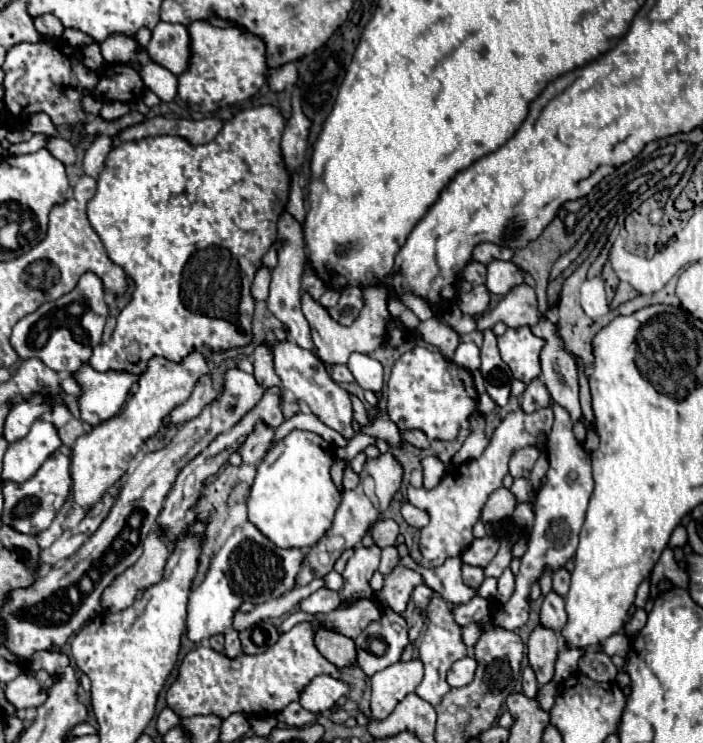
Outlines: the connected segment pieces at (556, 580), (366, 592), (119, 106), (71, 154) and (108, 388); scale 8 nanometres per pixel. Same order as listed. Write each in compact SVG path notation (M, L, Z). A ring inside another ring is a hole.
M561 568L553 574L553 592L559 594L559 596L567 596L567 592L569 592L569 572L565 568Z
M357 546L355 548L355 554L351 556L343 572L345 586L343 590L339 590L341 606L353 606L353 602L373 596L373 590L369 588L369 580L379 566L379 552L381 550L377 546L371 546L371 548Z
M106 102L99 115L106 120L114 120L130 112L130 106L122 102Z
M49 136L49 142L45 146L45 150L49 150L49 154L53 154L63 166L71 166L75 164L75 148L57 136Z
M85 364L73 376L83 388L83 394L79 398L81 420L91 426L97 426L97 422L105 422L105 418L113 418L113 414L117 414L117 410L125 406L125 398L137 382L135 374L97 372L89 364Z

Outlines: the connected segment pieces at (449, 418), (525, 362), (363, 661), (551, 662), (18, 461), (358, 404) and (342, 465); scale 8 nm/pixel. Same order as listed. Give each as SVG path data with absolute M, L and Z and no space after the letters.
M417 346L395 362L387 382L387 414L399 430L419 428L429 440L453 440L457 438L461 422L467 420L475 408L477 390L471 372L445 360L439 352Z
M529 326L517 330L507 328L507 332L497 338L497 346L503 362L511 368L513 378L529 384L541 374L539 352L543 348L543 340L537 338Z
M385 608L381 620L369 624L355 638L355 664L365 672L365 676L371 678L387 666L399 662L399 656L407 644L407 624L403 616L395 614L391 608Z
M541 626L531 632L531 638L527 642L527 658L539 684L547 684L553 680L559 646L561 638L557 636L557 632L545 630Z
M37 420L29 434L15 444L11 444L3 458L3 482L25 482L29 480L53 454L53 450L61 448L61 440L57 436L57 430L49 422Z
M351 396L351 402L353 402L353 418L361 424L361 426L367 426L369 424L369 418L367 418L367 412L363 408L363 402L357 398L357 396Z
M335 458L335 464L333 464L333 468L331 468L331 478L333 478L333 482L335 482L335 486L337 486L339 490L343 490L341 478L343 478L345 468L347 468L347 462L341 460L341 458Z

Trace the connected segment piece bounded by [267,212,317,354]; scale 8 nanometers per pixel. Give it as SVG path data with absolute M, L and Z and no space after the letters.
M283 212L279 222L277 222L277 230L279 230L279 240L283 240L283 246L279 250L279 264L277 268L271 272L271 290L269 290L269 298L267 298L267 308L271 310L271 314L283 322L285 330L287 330L287 338L293 340L295 344L299 344L301 348L317 354L317 350L313 350L313 340L311 340L311 330L309 324L301 312L301 276L305 272L305 238L303 238L303 230L299 226L299 222Z

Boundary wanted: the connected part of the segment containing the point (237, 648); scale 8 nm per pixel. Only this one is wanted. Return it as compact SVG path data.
M229 628L225 632L225 656L229 656L229 658L235 658L235 656L241 654L241 644L239 644L239 636L237 634L239 632L233 630L233 628Z

